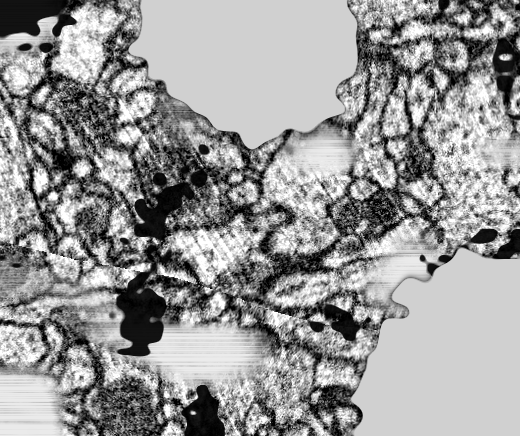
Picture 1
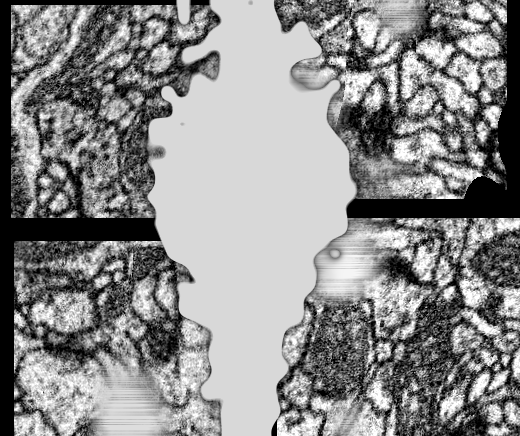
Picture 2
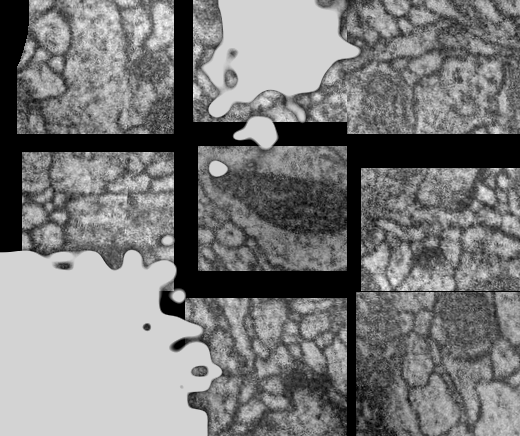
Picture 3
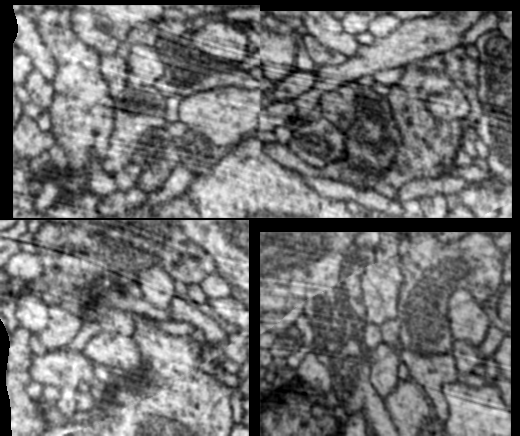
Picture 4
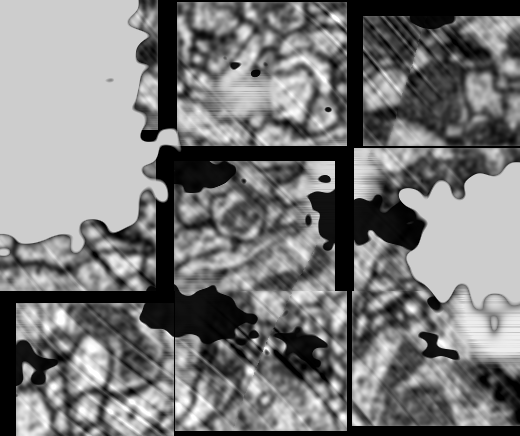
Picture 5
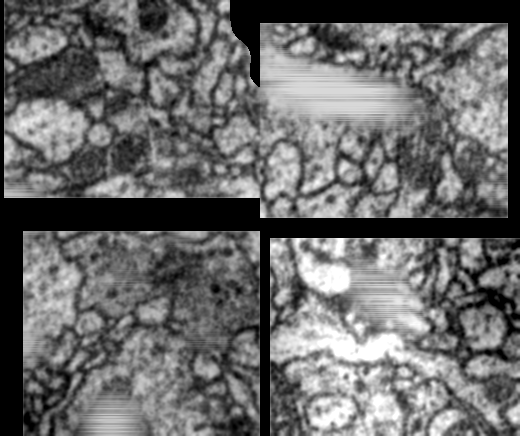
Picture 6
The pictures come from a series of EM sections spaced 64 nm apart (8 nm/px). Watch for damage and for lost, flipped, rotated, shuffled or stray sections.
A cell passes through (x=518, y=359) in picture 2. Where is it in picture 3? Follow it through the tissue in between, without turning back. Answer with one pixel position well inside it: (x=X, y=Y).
(x=268, y=316)

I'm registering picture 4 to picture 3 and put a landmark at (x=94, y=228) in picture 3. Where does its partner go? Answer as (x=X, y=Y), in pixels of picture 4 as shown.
(x=73, y=254)

